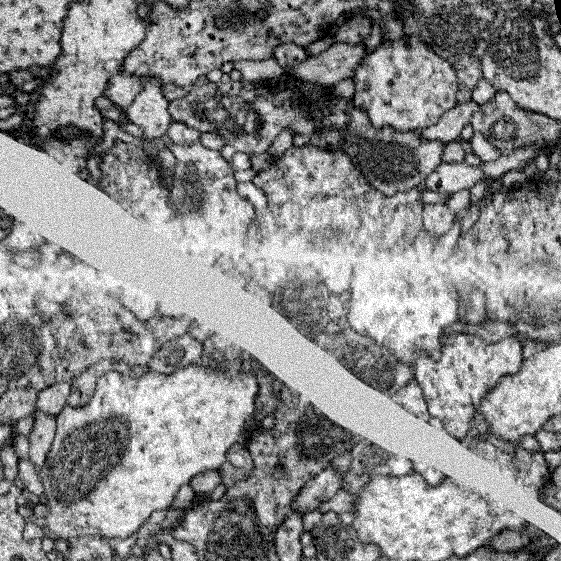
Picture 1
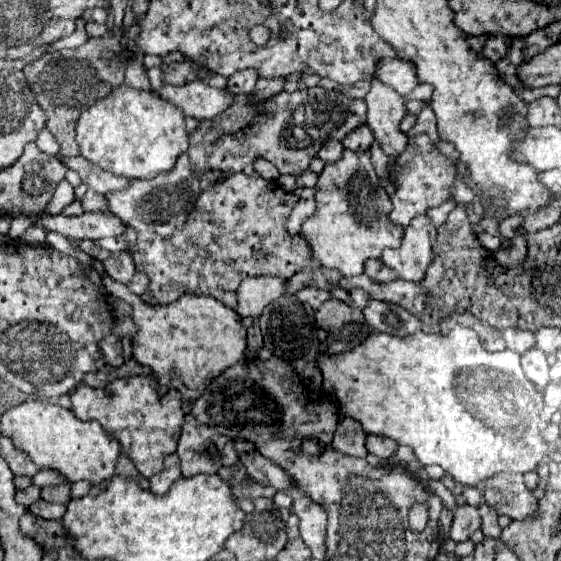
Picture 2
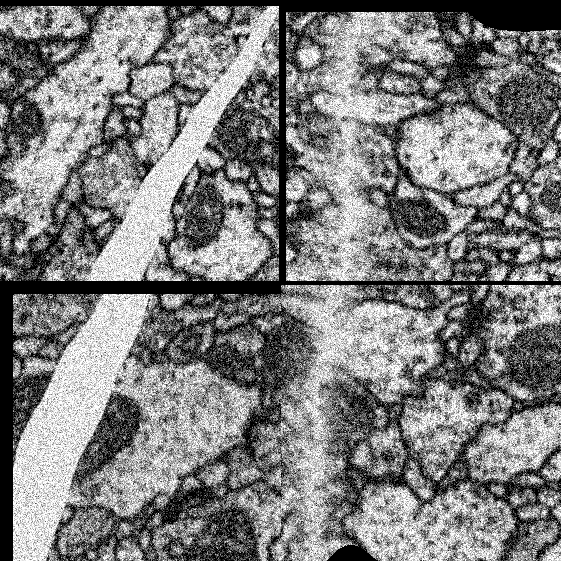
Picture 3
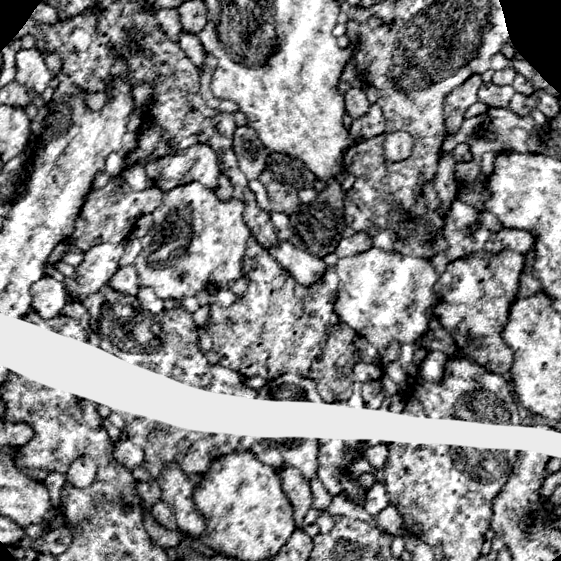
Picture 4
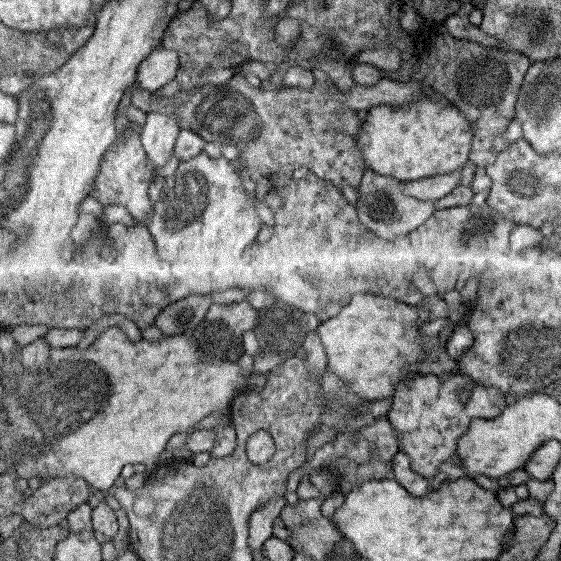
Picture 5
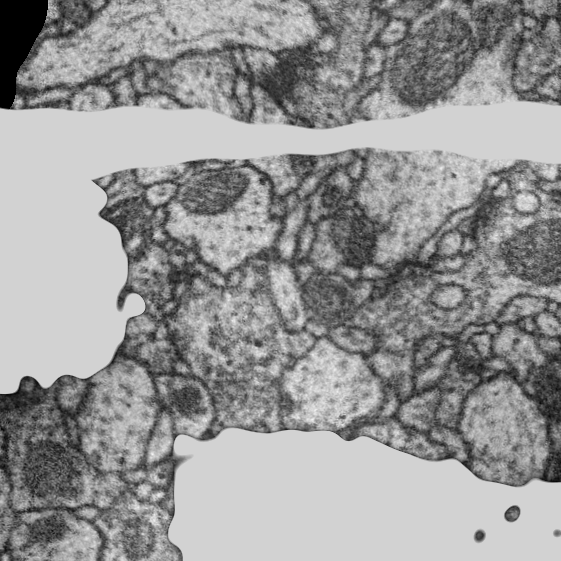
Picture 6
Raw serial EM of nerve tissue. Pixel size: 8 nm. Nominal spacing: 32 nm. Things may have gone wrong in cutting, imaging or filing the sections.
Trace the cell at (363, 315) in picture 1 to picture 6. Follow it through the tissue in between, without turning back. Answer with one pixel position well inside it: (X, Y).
(326, 393)

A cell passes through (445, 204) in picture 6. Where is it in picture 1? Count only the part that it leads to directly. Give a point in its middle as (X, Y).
(126, 456)

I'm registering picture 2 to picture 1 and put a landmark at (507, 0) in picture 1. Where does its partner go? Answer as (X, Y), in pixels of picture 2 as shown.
(8, 58)

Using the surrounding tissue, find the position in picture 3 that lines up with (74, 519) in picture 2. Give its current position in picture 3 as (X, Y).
(504, 522)

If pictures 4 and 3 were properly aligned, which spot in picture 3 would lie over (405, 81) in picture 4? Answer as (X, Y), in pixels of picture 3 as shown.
(232, 525)

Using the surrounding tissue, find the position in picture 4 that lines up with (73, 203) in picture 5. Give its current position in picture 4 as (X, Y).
(103, 157)

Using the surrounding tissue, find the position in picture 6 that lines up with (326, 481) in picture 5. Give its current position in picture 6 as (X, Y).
(470, 360)

